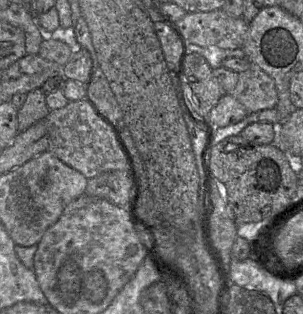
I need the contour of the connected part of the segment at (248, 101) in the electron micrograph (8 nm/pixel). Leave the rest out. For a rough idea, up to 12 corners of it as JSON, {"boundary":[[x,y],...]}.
{"boundary":[[256,65],[230,93],[249,113],[275,108],[273,79]]}

